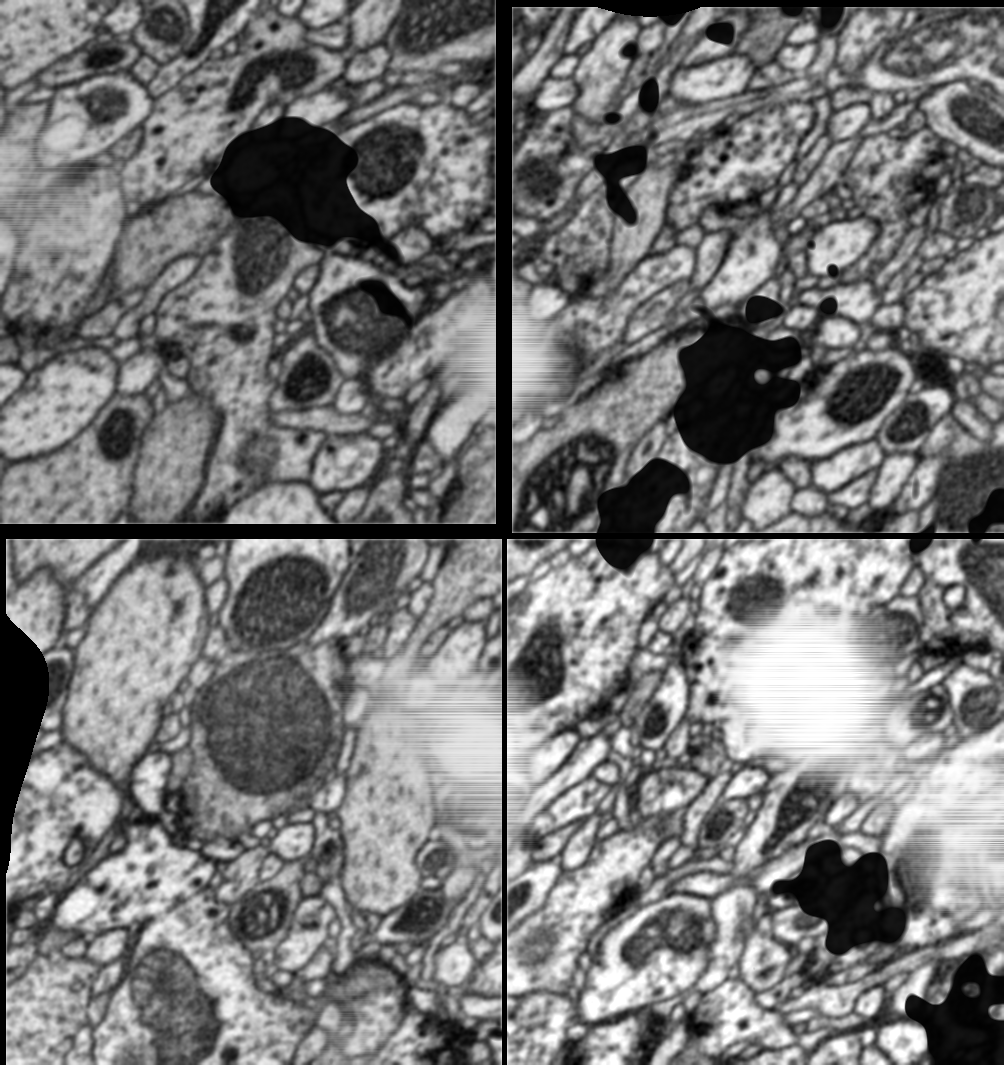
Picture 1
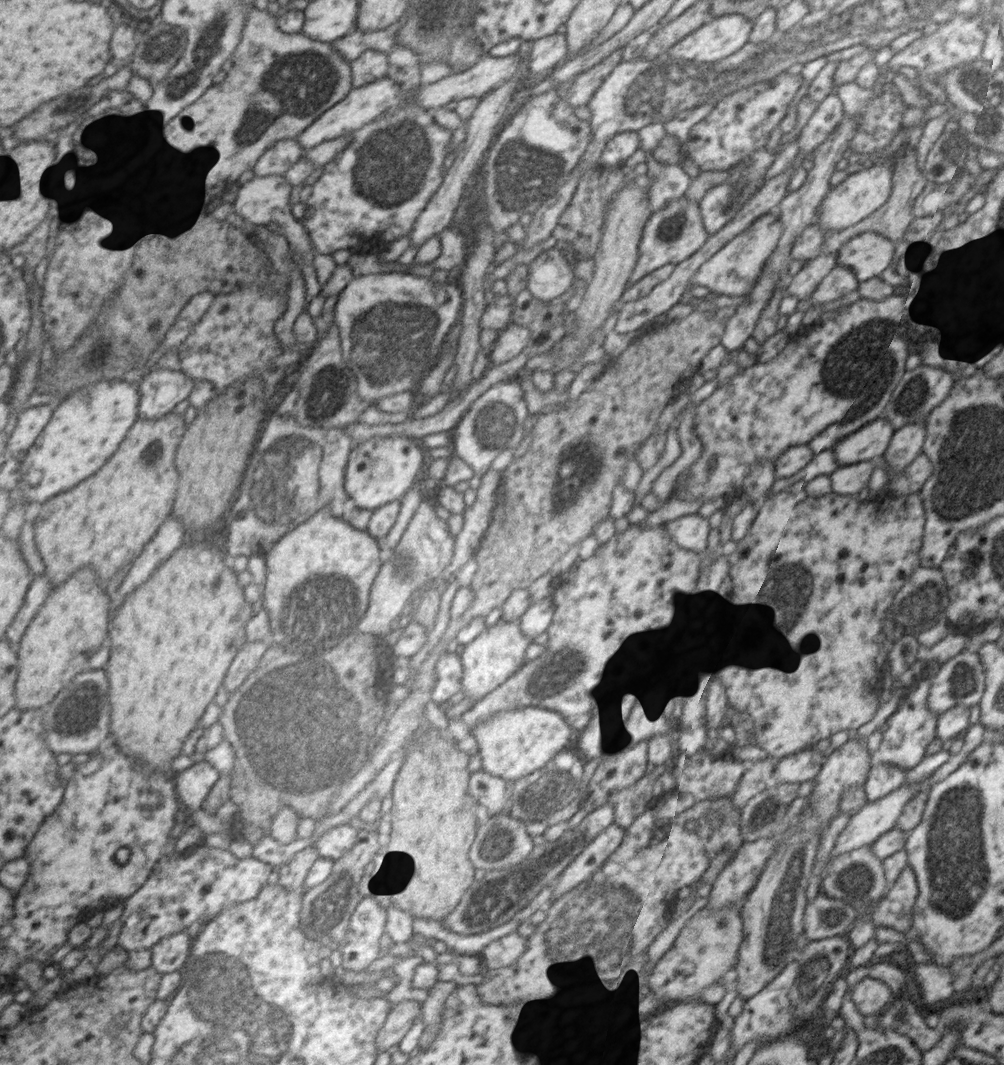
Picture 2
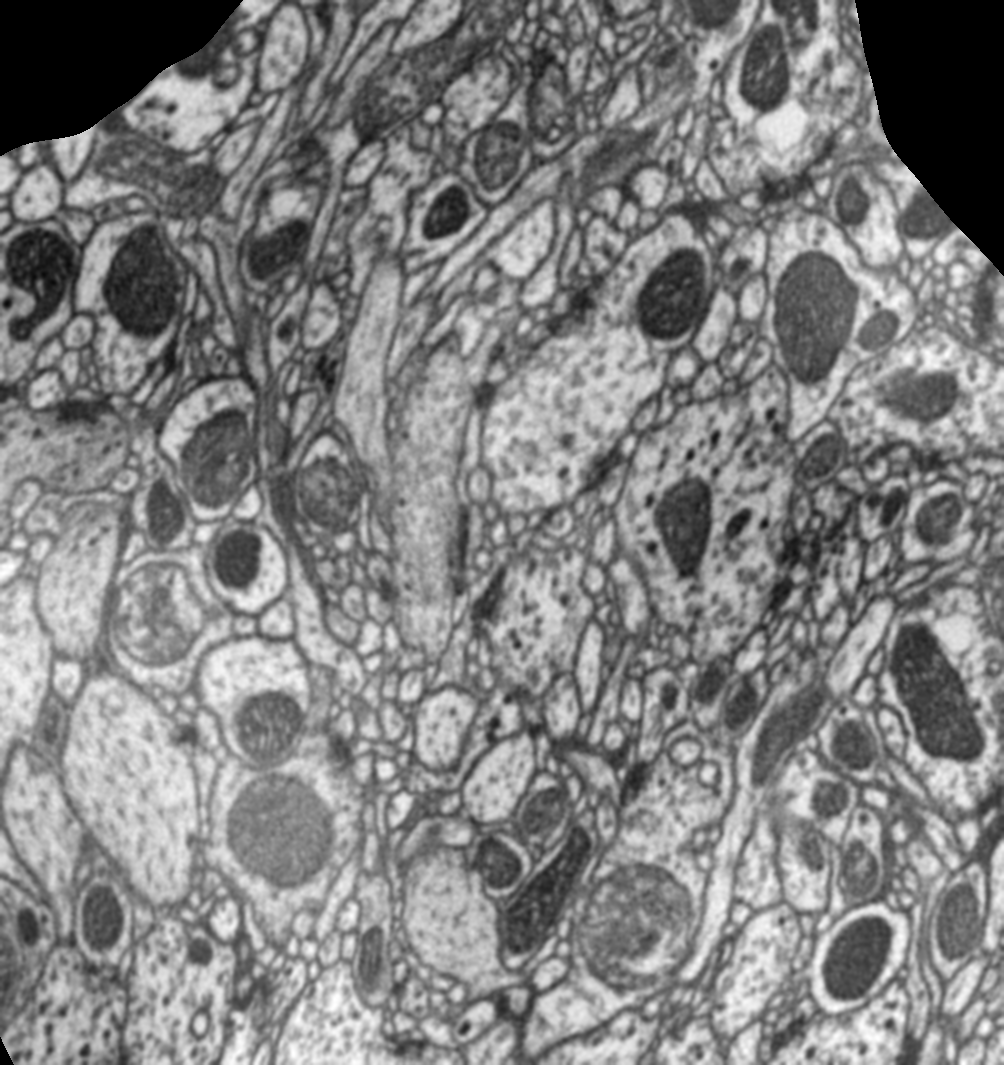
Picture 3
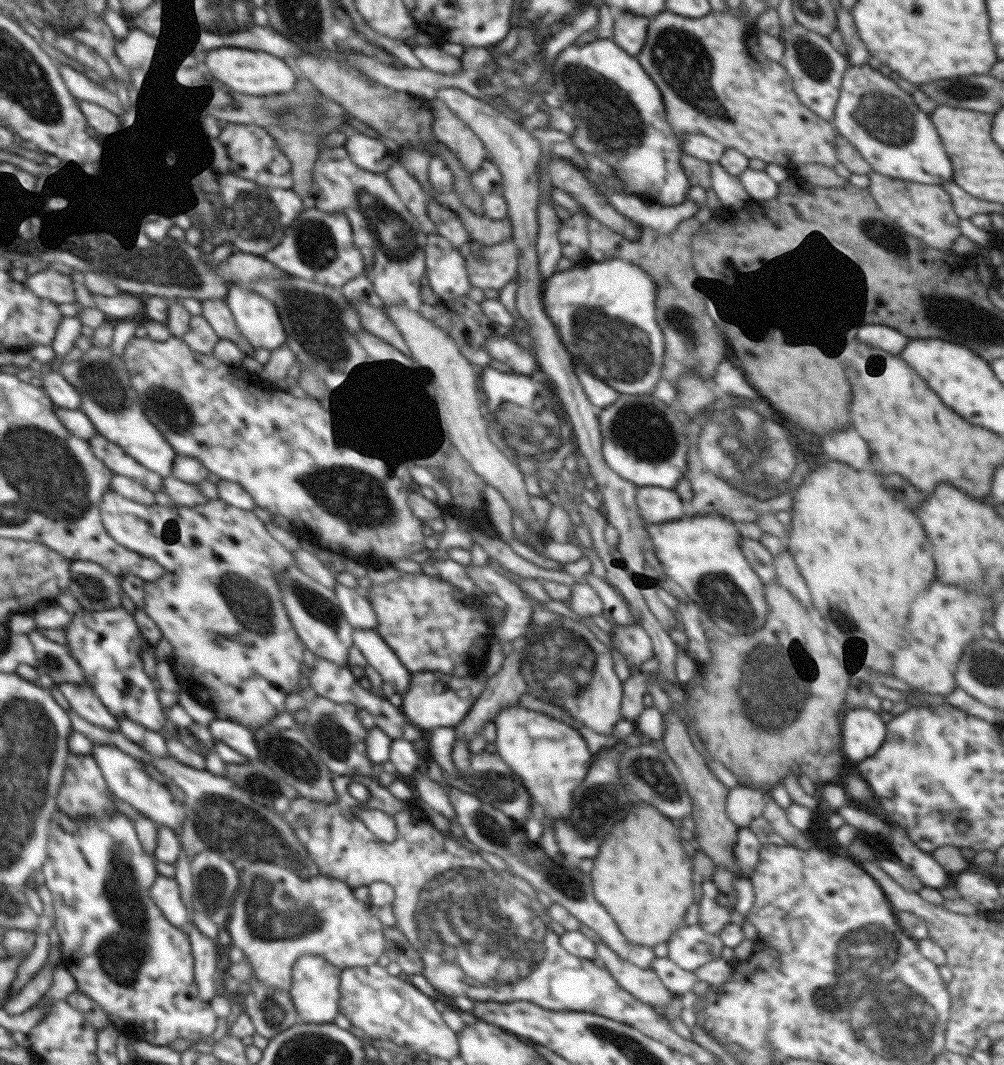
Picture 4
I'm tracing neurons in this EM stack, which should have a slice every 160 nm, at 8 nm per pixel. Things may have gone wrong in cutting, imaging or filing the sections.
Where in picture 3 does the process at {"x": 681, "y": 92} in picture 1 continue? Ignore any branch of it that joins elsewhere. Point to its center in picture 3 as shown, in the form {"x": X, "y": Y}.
{"x": 436, "y": 12}

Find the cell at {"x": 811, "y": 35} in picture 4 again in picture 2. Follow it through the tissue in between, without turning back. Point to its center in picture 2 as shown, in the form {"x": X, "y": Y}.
{"x": 210, "y": 3}

